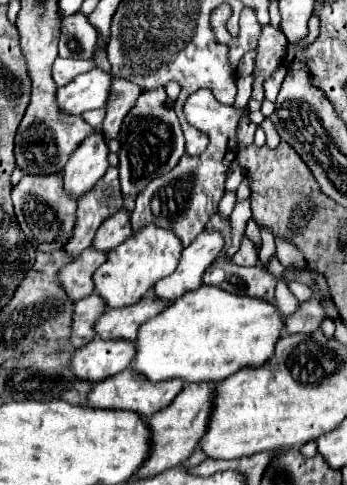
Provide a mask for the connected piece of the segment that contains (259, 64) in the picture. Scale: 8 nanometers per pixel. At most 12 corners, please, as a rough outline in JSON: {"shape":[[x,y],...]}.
{"shape":[[264,26],[254,58],[251,97],[262,102],[263,82],[282,62],[288,40]]}

